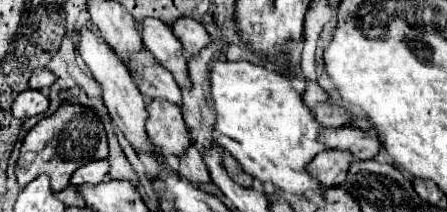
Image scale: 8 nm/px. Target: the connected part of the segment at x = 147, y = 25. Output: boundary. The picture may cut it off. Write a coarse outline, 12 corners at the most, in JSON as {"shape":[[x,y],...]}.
{"shape":[[154,17],[140,23],[144,47],[188,87],[184,49]]}

